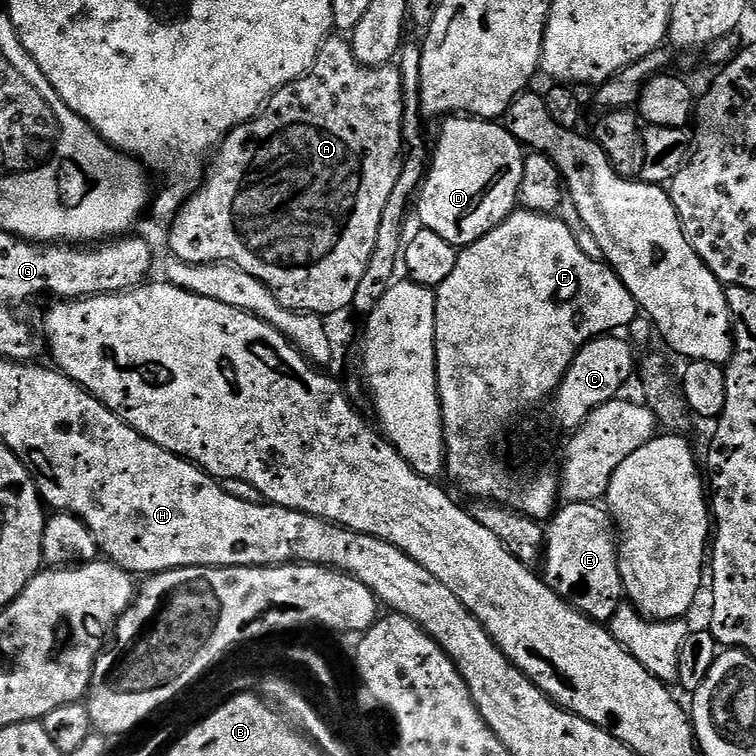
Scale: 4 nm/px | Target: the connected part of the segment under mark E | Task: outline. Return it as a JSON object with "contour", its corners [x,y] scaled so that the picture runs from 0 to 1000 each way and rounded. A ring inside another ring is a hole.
{"contour":[[[747,665],[724,689],[717,731],[718,766],[750,799],[790,823],[804,823],[819,807],[827,787],[820,763],[817,720],[806,688],[806,679],[787,665]]]}

